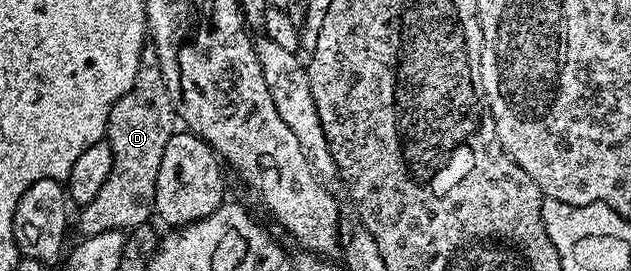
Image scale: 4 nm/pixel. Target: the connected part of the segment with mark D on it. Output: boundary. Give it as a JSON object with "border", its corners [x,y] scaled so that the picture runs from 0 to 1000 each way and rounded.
{"border":[[[227,166],[216,295],[209,295],[209,325],[203,325],[203,339],[184,369],[171,428],[165,517],[177,546],[177,627],[171,635],[171,657],[160,683],[158,708],[152,708],[151,731],[122,779],[125,867],[144,878],[158,856],[179,849],[209,856],[239,815],[254,576],[260,576],[260,546],[277,491],[276,376],[269,365],[250,199],[242,166]]]}

